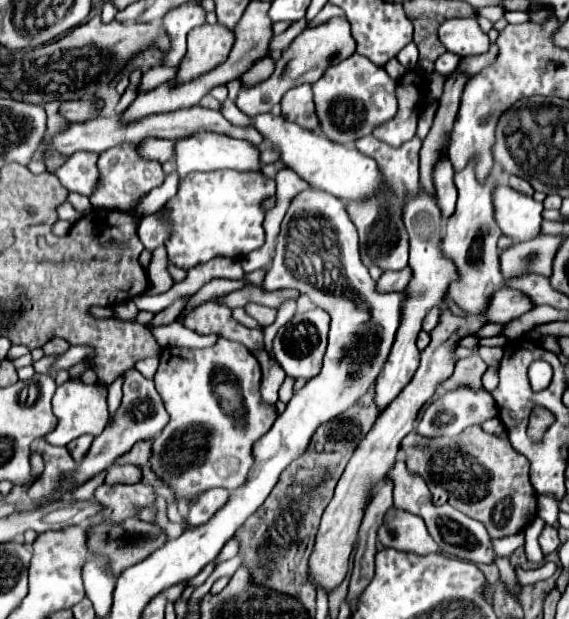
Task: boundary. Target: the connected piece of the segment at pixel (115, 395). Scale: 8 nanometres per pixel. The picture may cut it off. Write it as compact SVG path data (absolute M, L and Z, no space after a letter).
M119 376L111 386L109 386L109 396L107 396L107 402L109 402L109 410L111 410L111 416L115 414L117 406L121 404L121 386L123 386L123 376Z

